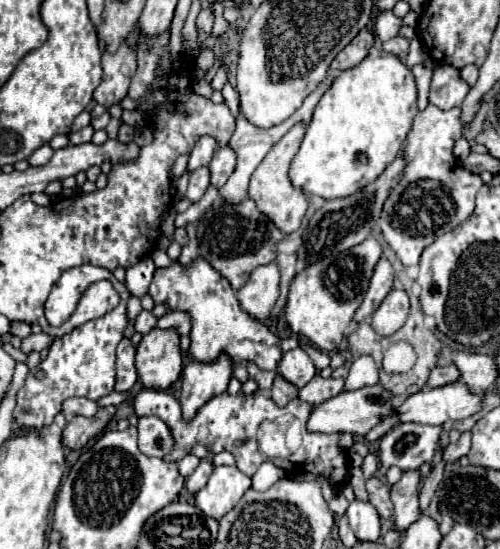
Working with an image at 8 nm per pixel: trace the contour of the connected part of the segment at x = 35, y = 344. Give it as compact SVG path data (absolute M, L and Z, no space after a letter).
M41 332L41 334L31 334L31 336L27 336L27 338L23 340L21 350L23 350L25 354L29 354L29 352L43 352L43 350L47 350L47 348L53 344L53 340L55 340L55 336L49 336L49 334L45 334L45 332Z

